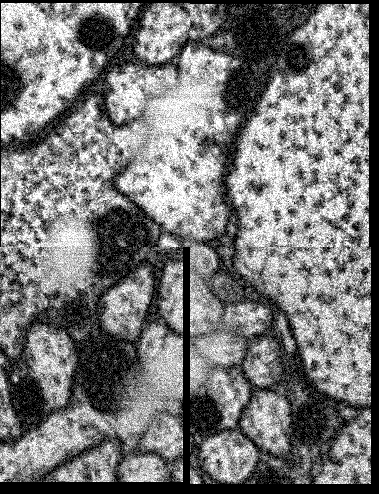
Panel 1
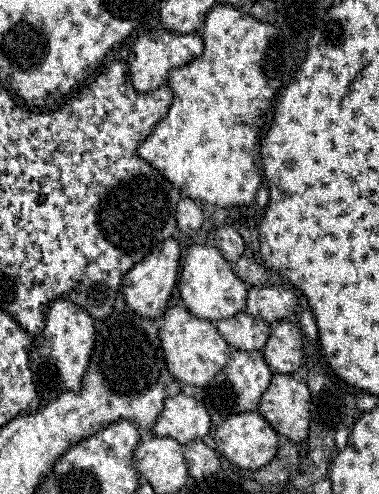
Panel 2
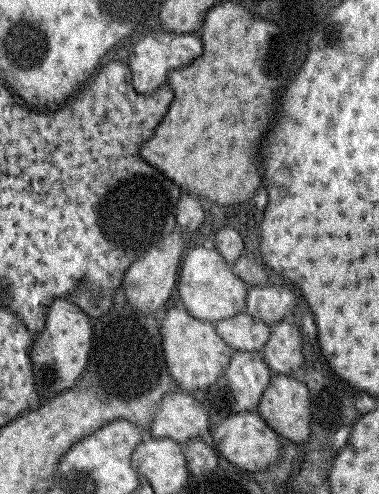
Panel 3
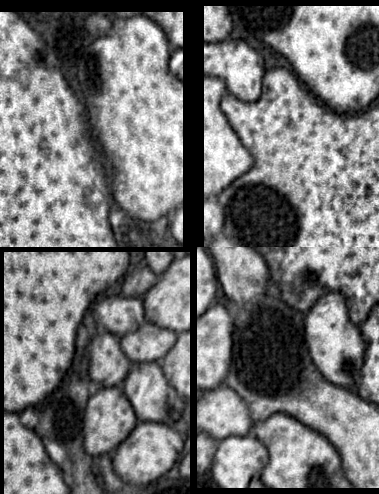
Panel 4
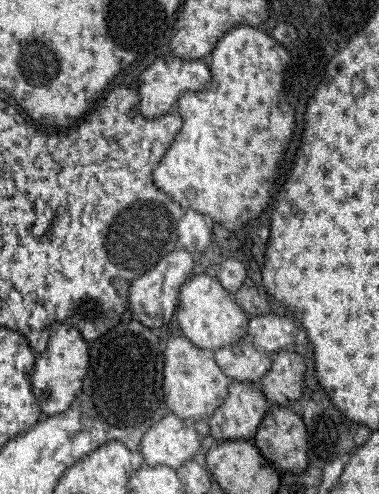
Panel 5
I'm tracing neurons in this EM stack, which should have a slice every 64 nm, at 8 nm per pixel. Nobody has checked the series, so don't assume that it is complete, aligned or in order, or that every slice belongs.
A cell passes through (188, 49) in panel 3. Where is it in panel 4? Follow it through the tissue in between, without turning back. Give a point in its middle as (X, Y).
(241, 69)

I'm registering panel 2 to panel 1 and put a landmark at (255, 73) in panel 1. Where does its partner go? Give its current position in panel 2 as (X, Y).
(292, 44)

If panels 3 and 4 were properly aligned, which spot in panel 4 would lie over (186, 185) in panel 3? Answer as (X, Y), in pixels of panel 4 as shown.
(210, 194)

